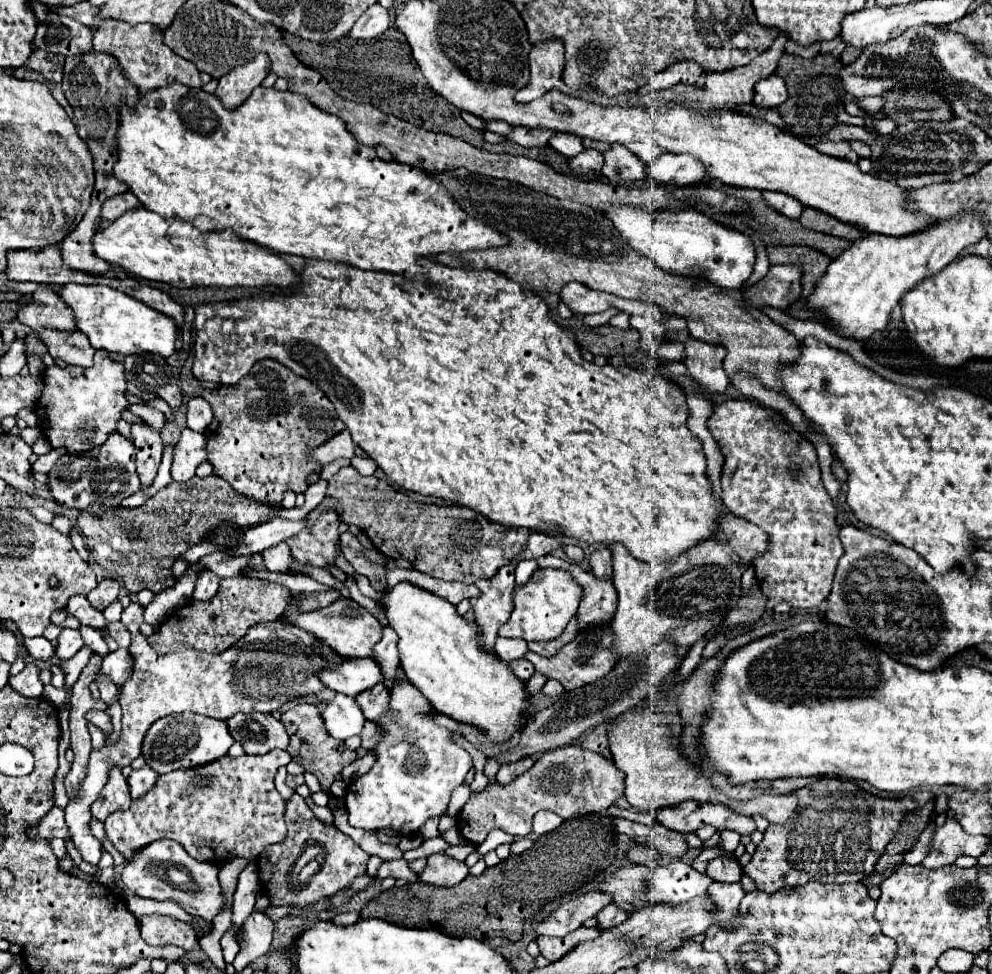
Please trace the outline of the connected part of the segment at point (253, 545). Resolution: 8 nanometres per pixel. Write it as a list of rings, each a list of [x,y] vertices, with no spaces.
[[[306,515],[304,519],[292,521],[292,519],[282,519],[282,517],[274,517],[268,523],[250,527],[244,533],[244,543],[232,551],[232,555],[246,555],[246,553],[262,553],[268,547],[274,547],[286,539],[290,539],[292,535],[300,533],[304,527],[308,527],[310,517]]]

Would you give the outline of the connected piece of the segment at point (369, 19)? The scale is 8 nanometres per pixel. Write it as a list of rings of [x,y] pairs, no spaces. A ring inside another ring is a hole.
[[[378,3],[374,7],[368,7],[364,15],[356,21],[356,27],[348,33],[348,37],[354,39],[372,39],[384,33],[390,27],[390,13],[388,9],[382,9]]]

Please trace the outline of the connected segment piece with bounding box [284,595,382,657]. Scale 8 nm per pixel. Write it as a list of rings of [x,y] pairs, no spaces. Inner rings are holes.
[[[292,595],[288,599],[288,607],[286,607],[284,617],[292,625],[314,633],[318,639],[324,639],[324,643],[328,643],[340,655],[372,657],[372,647],[374,647],[374,643],[380,641],[380,635],[382,635],[382,623],[366,607],[362,607],[360,603],[356,603],[352,599],[336,599],[328,607],[302,611],[300,609],[302,601],[304,601],[302,595]]]

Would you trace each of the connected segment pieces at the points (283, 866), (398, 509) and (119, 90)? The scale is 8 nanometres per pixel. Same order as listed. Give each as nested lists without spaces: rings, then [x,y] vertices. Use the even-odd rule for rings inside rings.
[[[298,793],[290,797],[286,807],[286,839],[268,847],[268,851],[256,859],[262,889],[270,897],[272,905],[308,907],[322,897],[330,897],[336,891],[342,891],[348,887],[348,883],[352,883],[352,879],[366,873],[370,855],[342,831],[326,827],[322,821],[318,821]]]
[[[352,465],[342,467],[330,481],[328,481],[328,495],[336,497],[340,501],[338,511],[340,519],[346,525],[356,525],[362,529],[374,547],[382,551],[390,559],[410,559],[416,569],[426,571],[430,575],[436,575],[444,581],[462,581],[462,583],[474,583],[482,577],[492,577],[500,567],[508,565],[526,545],[530,531],[528,529],[510,529],[502,523],[492,523],[490,519],[484,519],[484,515],[476,515],[476,511],[460,507],[460,505],[426,505],[412,501],[404,497],[398,489],[392,489],[388,481],[376,479],[376,477],[364,477],[360,475]]]
[[[90,51],[88,55],[66,57],[62,91],[74,109],[72,121],[78,129],[78,135],[84,139],[84,143],[88,145],[88,149],[94,157],[94,173],[96,173],[96,185],[94,185],[90,209],[86,211],[86,215],[78,223],[78,227],[62,241],[64,263],[70,269],[84,271],[84,269],[88,269],[88,265],[102,265],[104,267],[104,263],[88,259],[88,263],[80,263],[80,267],[78,267],[76,247],[92,247],[92,235],[98,231],[98,225],[102,223],[100,207],[102,207],[104,199],[108,199],[116,193],[128,191],[128,187],[124,183],[120,183],[112,173],[112,167],[116,163],[116,127],[118,127],[116,119],[118,119],[118,105],[122,101],[126,101],[128,105],[134,105],[138,99],[138,91],[136,91],[134,83],[128,83],[128,79],[124,79],[124,75],[120,75],[120,63],[116,63],[116,59],[112,59],[112,55],[104,55],[100,51]]]

